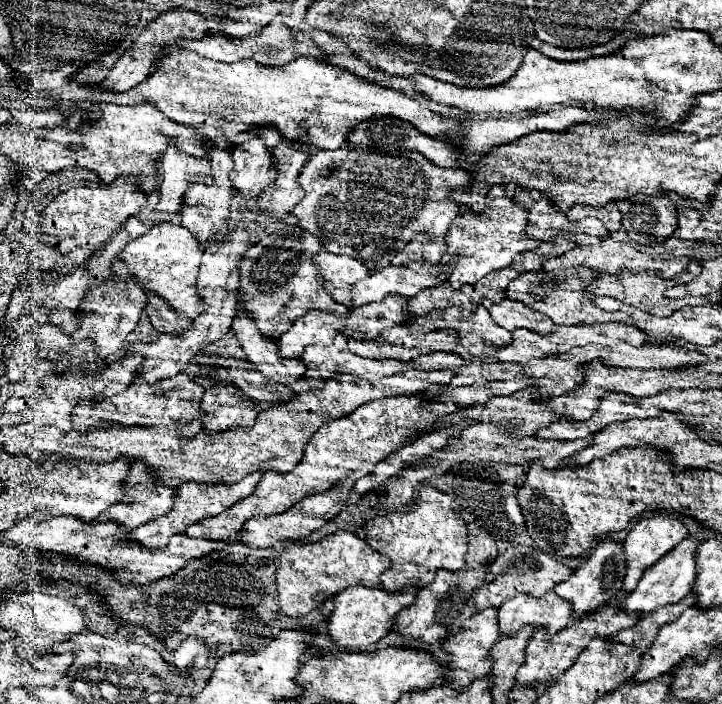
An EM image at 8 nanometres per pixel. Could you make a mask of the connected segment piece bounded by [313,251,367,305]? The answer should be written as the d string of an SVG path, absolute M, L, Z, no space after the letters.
M319 251L313 255L313 263L321 273L327 293L343 305L349 305L349 287L353 281L367 277L367 267L347 255L331 255Z

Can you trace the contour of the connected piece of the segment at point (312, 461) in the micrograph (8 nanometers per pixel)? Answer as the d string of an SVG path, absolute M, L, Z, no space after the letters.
M443 385L431 387L425 395L419 395L419 397L377 399L353 411L351 417L343 417L329 425L323 425L311 437L309 445L305 447L303 459L295 465L291 473L285 473L283 477L277 477L277 473L265 473L249 497L237 501L235 505L231 505L229 509L225 509L225 513L217 517L209 517L205 521L199 521L197 525L189 525L185 529L185 535L199 537L199 539L211 539L211 541L231 541L235 533L243 529L241 523L245 523L251 517L283 513L289 507L293 507L297 501L301 501L305 495L325 493L327 489L335 487L337 483L349 477L353 481L365 477L367 473L371 473L371 469L379 461L387 459L387 455L395 453L399 447L413 441L411 437L415 433L421 433L421 429L429 429L443 417L449 405L445 405L441 397L425 401L425 397L433 397L437 389L445 389L445 387Z

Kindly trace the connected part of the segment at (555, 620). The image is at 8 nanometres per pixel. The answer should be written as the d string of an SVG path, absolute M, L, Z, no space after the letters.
M549 591L545 597L535 599L525 593L515 595L499 607L499 635L513 637L525 625L537 629L547 629L547 639L573 623L573 613L569 613L569 603Z

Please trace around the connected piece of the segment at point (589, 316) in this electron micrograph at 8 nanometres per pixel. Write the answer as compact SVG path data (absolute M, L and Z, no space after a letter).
M555 269L553 273L523 273L517 279L513 279L507 289L505 297L513 301L521 301L523 305L531 307L533 311L539 311L555 325L581 325L581 323L603 323L603 321L627 321L627 315L623 313L605 313L595 305L585 305L581 309L581 301L591 301L589 295L583 293L583 287L593 281L593 275L589 269Z

